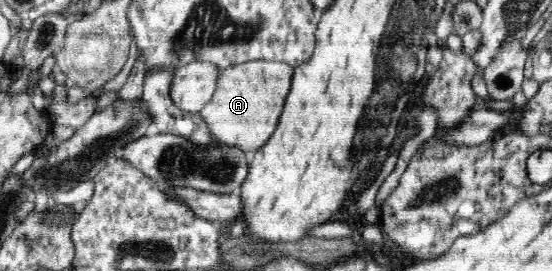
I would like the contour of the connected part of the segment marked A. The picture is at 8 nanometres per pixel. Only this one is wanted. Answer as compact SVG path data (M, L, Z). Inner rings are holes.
M267 60L246 61L224 69L219 75L211 101L200 111L212 137L245 153L265 145L275 131L283 111L292 86L294 69L295 67L288 64Z

